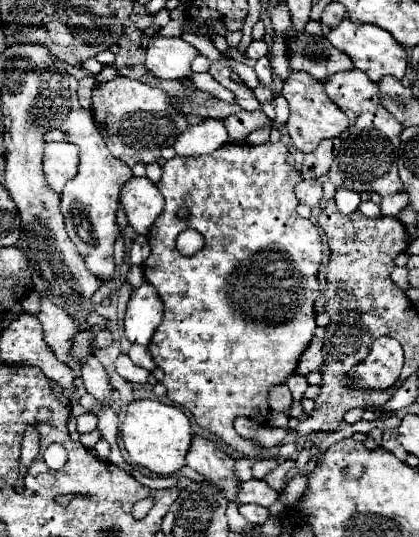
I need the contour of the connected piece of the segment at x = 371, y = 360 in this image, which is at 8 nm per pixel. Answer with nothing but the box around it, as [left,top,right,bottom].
[349,336,403,390]

